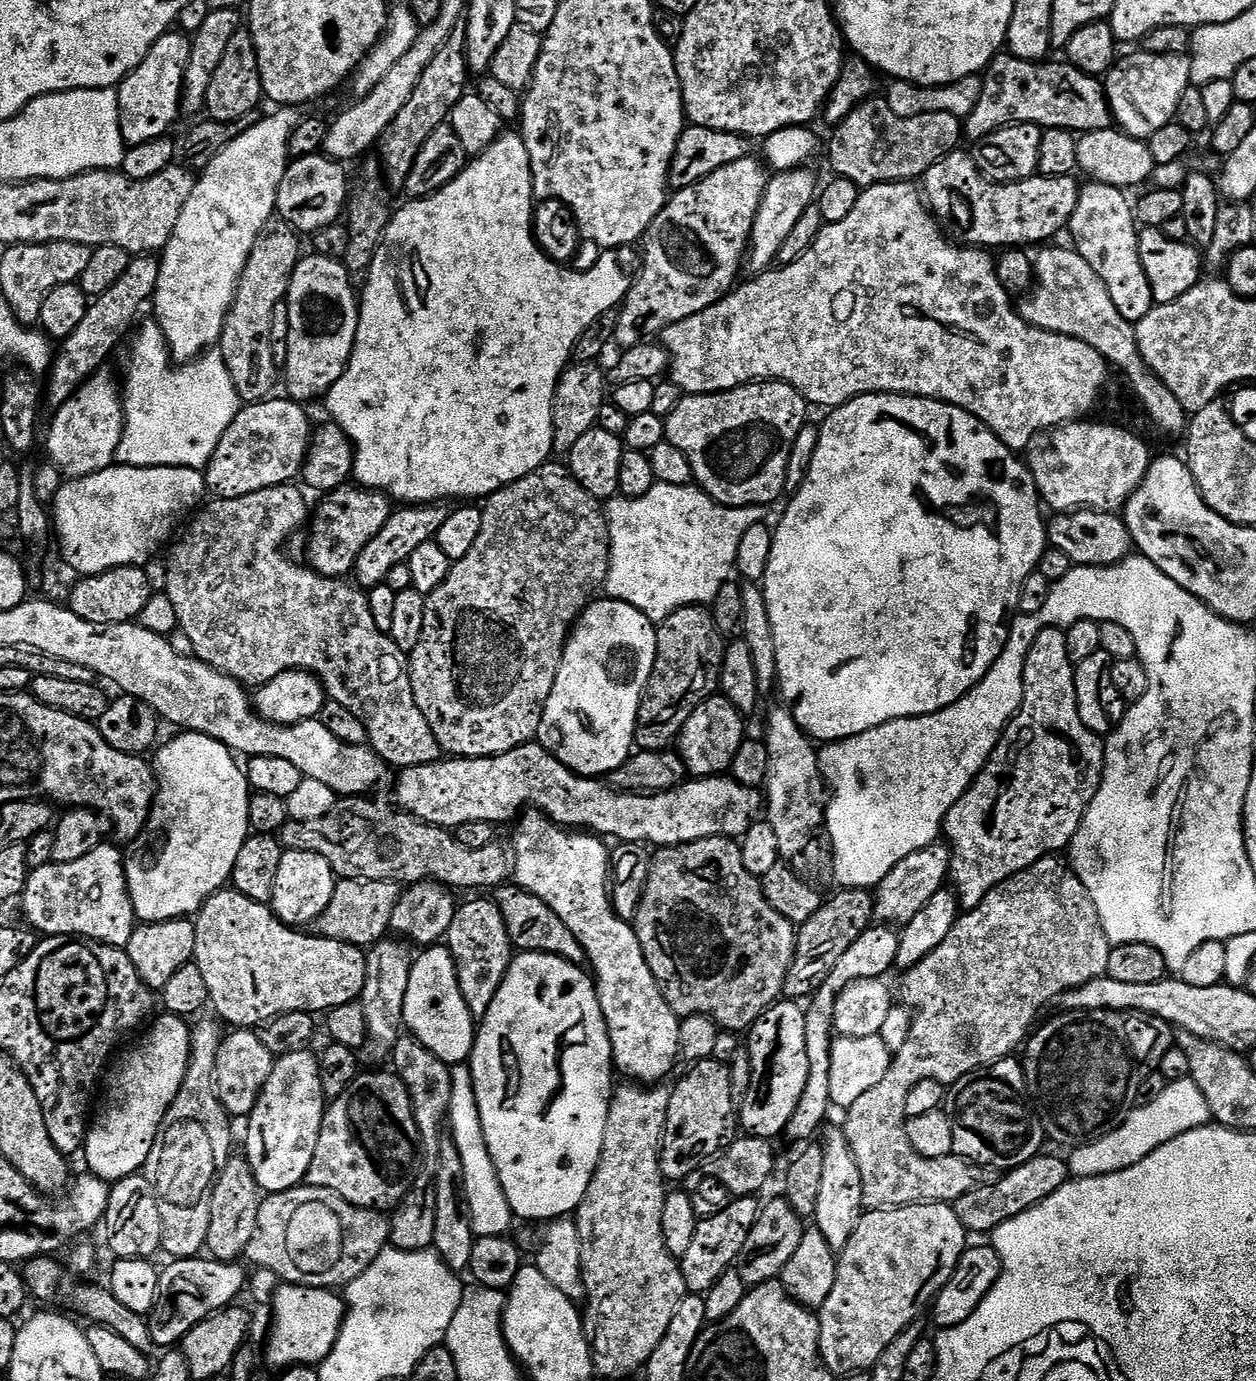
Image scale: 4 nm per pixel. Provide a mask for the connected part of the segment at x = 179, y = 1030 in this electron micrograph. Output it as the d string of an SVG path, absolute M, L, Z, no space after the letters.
M171 1014L158 1016L151 1021L152 1029L129 1050L128 1057L113 1074L112 1085L108 1088L108 1105L97 1120L95 1117L91 1121L88 1137L84 1140L82 1157L84 1156L85 1162L88 1163L87 1171L99 1180L124 1180L127 1176L137 1175L147 1165L150 1150L160 1132L162 1122L186 1078L188 1063L192 1061L192 1028L189 1021L183 1016Z

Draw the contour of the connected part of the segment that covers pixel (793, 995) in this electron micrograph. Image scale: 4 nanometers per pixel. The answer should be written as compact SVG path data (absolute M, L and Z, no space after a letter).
M849 888L837 891L837 893L837 896L832 896L829 900L827 897L821 903L818 914L814 914L814 918L810 918L810 922L799 925L796 933L794 962L790 966L784 983L784 996L791 998L793 1001L803 1001L803 996L805 998L815 996L816 991L826 982L826 978L830 978L830 970L834 970L838 958L842 958L842 954L846 954L846 949L858 939L858 934L862 934L866 929L873 927L876 914L876 898L869 889Z

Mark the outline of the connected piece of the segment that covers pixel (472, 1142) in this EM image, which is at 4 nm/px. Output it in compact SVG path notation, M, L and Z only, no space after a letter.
M467 1063L452 1068L452 1093L450 1094L450 1110L448 1124L452 1132L450 1138L458 1146L462 1154L462 1174L466 1202L470 1206L473 1218L480 1216L512 1216L510 1202L506 1202L506 1194L502 1190L502 1182L494 1170L494 1162L490 1158L490 1150L486 1146L486 1134L482 1130L482 1118L478 1114L478 1098L474 1094L474 1078L472 1069Z

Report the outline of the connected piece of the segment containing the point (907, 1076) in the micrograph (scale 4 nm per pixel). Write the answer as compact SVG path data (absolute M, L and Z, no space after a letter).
M1056 854L1043 856L1041 860L1034 862L1034 866L1030 866L1026 870L1014 874L1006 882L994 886L994 890L990 890L990 894L986 894L986 898L982 898L982 902L977 908L961 915L954 930L950 930L950 935L933 952L926 954L926 958L922 958L922 962L918 962L918 966L903 973L904 985L900 988L901 994L904 995L903 1003L914 1013L910 1026L910 1038L906 1038L906 1046L902 1046L902 1050L894 1053L890 1070L886 1072L886 1078L882 1078L882 1082L878 1082L878 1086L866 1090L866 1094L862 1094L862 1098L858 1098L858 1102L854 1102L854 1106L846 1109L845 1116L848 1117L845 1118L844 1125L842 1125L844 1137L850 1142L850 1150L858 1162L858 1174L862 1174L862 1198L865 1209L901 1208L907 1204L952 1204L958 1198L962 1198L962 1194L970 1194L970 1190L978 1190L982 1186L1000 1180L1001 1173L997 1169L965 1160L963 1156L953 1154L946 1158L922 1158L922 1154L918 1154L914 1150L914 1146L910 1146L910 1138L906 1138L906 1126L904 1125L905 1120L908 1119L906 1094L910 1094L910 1090L914 1090L914 1086L918 1086L918 1082L939 1080L941 1084L951 1086L966 1074L988 1068L999 1060L1009 1059L1010 1054L1015 1053L1012 1051L1016 1047L1019 1049L1031 1037L1038 1021L1045 1015L1043 1012L1047 1004L1052 1004L1055 1000L1057 1003L1065 993L1086 986L1091 980L1099 980L1107 973L1110 954L1114 946L1108 941L1108 935L1102 930L1098 910L1094 910L1094 902L1090 898L1086 886L1072 869L1071 863L1067 859L1060 859L1064 858Z

